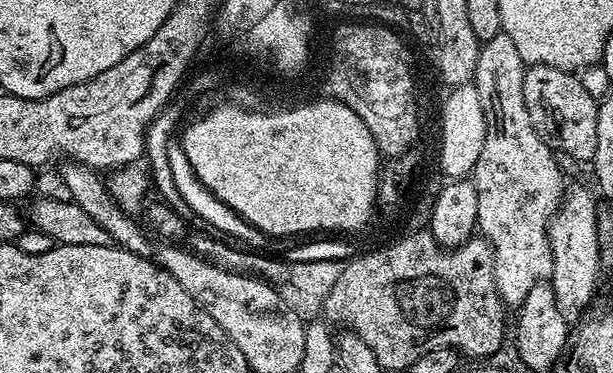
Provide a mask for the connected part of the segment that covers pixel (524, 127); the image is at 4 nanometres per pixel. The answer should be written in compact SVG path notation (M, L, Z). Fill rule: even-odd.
M502 30L494 38L483 41L476 63L474 83L485 111L486 138L481 157L474 171L474 183L478 190L478 218L476 226L479 235L492 246L494 254L494 282L500 299L508 306L523 303L534 286L545 283L552 274L552 247L548 237L548 226L559 210L566 195L564 176L560 164L555 160L553 149L534 130L526 102L522 94L522 82L526 65L510 38Z

